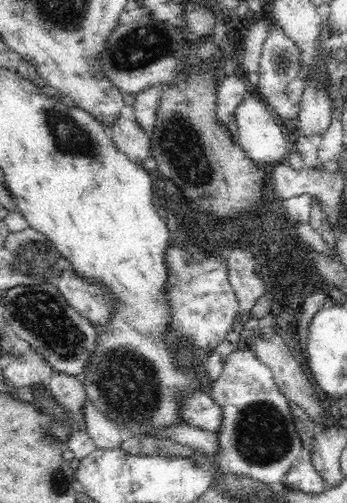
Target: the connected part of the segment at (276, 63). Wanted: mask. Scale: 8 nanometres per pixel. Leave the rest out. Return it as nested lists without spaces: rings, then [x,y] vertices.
[[[271,22],[268,38],[264,41],[264,47],[260,55],[260,68],[258,69],[258,95],[262,101],[270,108],[270,112],[275,115],[279,121],[286,119],[297,119],[299,106],[292,103],[286,95],[286,87],[292,81],[298,79],[300,73],[300,48],[288,39],[286,32],[280,26]]]

